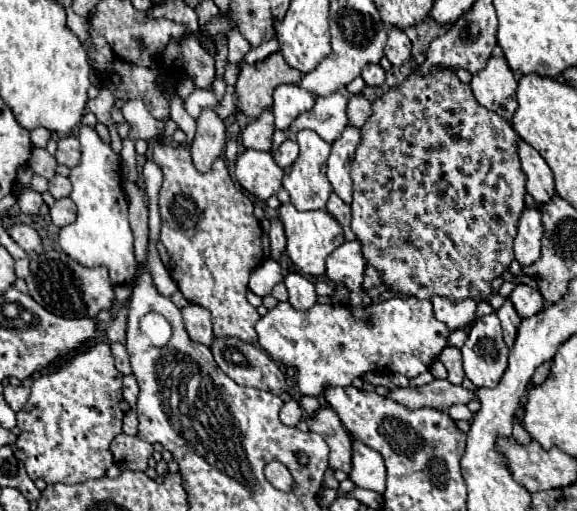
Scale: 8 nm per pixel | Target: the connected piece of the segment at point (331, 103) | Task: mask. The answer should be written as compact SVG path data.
M335 92L329 96L317 96L313 110L303 112L289 130L299 132L309 128L317 132L325 142L335 142L347 124L347 98L341 92Z

